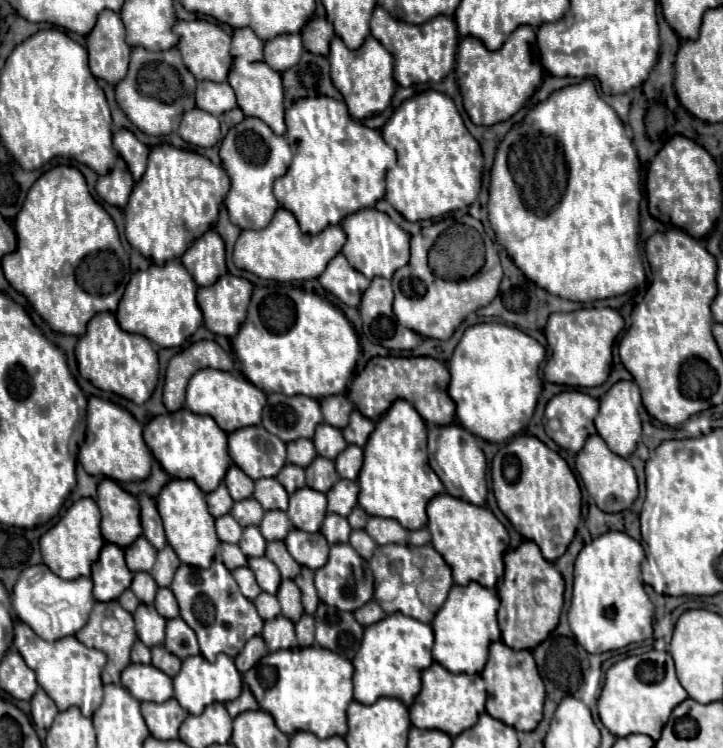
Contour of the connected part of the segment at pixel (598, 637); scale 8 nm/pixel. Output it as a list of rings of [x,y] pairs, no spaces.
[[[606,532],[580,550],[574,564],[574,596],[568,622],[576,642],[586,652],[600,654],[618,650],[652,636],[654,604],[640,580],[642,560],[642,544],[624,532]]]

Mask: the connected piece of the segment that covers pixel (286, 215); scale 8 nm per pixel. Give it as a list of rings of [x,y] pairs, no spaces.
[[[278,208],[264,230],[244,230],[234,246],[234,264],[264,280],[294,282],[312,280],[324,272],[324,266],[342,250],[346,234],[340,226],[326,226],[320,234],[304,234],[292,212]]]

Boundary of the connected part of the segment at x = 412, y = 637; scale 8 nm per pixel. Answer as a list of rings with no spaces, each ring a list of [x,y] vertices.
[[[400,612],[388,614],[380,622],[364,628],[360,650],[354,664],[354,698],[362,704],[372,704],[382,696],[398,698],[406,706],[420,692],[420,672],[432,664],[432,626],[408,618]]]

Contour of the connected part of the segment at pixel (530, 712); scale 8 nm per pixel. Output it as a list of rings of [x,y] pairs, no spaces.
[[[500,640],[494,642],[490,646],[490,656],[482,670],[482,678],[486,682],[486,692],[488,692],[486,712],[492,718],[502,720],[504,724],[522,732],[530,732],[538,726],[544,706],[544,682],[538,674],[530,650],[512,650]]]

